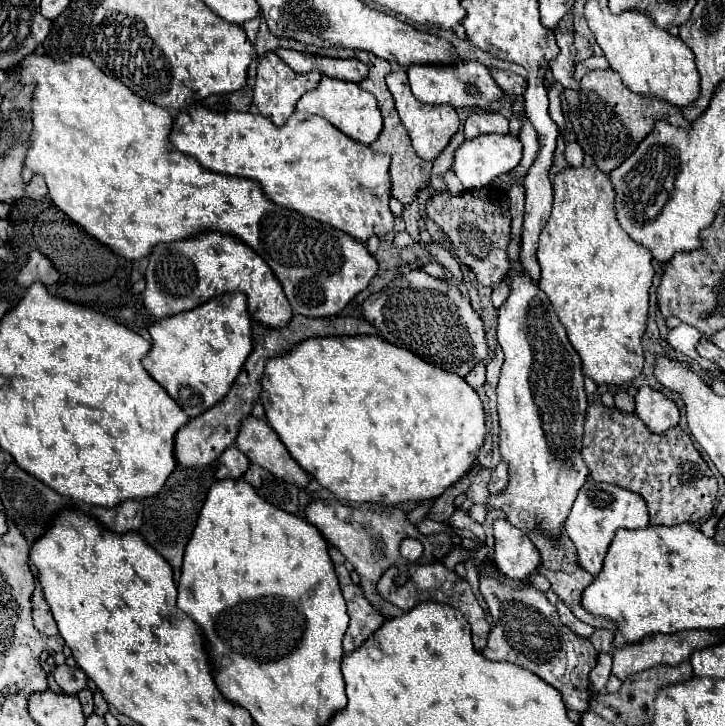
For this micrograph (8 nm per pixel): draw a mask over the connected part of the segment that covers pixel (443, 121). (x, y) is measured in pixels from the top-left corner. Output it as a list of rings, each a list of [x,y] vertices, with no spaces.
[[[396,69],[392,71],[388,77],[386,77],[386,85],[394,97],[394,103],[396,103],[396,111],[400,115],[400,121],[402,125],[408,129],[408,135],[412,139],[412,147],[414,151],[418,153],[418,157],[426,159],[426,161],[434,161],[442,151],[444,147],[450,143],[450,139],[456,135],[458,127],[460,127],[460,119],[456,115],[456,109],[450,107],[450,105],[426,105],[426,103],[420,103],[412,91],[410,91],[410,85],[408,85],[408,77],[406,77],[406,71],[404,69]]]

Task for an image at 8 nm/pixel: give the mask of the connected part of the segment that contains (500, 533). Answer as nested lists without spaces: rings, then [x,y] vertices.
[[[496,519],[494,537],[494,563],[508,579],[524,579],[532,575],[534,569],[540,565],[540,553],[530,537],[524,537],[520,529],[516,529],[510,521]]]

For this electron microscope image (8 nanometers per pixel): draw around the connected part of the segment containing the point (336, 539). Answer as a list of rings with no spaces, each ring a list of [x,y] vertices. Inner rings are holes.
[[[312,501],[308,507],[306,507],[306,519],[320,529],[320,533],[324,535],[324,539],[328,543],[332,543],[354,567],[354,571],[360,575],[360,587],[364,591],[364,597],[376,607],[380,609],[380,613],[384,617],[398,617],[402,615],[404,611],[394,607],[392,603],[384,601],[378,591],[376,591],[376,583],[378,579],[382,577],[382,573],[392,567],[392,565],[398,565],[398,563],[404,563],[398,547],[400,547],[400,541],[406,539],[406,537],[414,537],[414,539],[420,539],[420,543],[424,545],[424,553],[420,557],[420,563],[434,563],[434,561],[442,561],[448,551],[452,549],[452,533],[450,531],[444,531],[444,533],[438,533],[438,535],[420,535],[416,531],[416,525],[408,523],[406,519],[406,513],[400,511],[400,509],[392,509],[390,511],[370,511],[370,509],[352,509],[352,507],[346,507],[338,501]]]

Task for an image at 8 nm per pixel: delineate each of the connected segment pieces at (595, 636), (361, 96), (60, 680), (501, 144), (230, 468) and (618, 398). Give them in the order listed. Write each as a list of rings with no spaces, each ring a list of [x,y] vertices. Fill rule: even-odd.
[[[596,629],[592,635],[590,635],[590,641],[594,645],[594,649],[598,653],[608,653],[612,649],[612,641],[614,641],[614,635],[610,635],[608,629]]]
[[[322,77],[316,89],[304,93],[296,101],[296,109],[312,113],[312,115],[322,115],[326,121],[330,121],[342,133],[346,133],[348,137],[352,137],[354,141],[360,141],[364,145],[374,143],[382,131],[382,115],[380,115],[380,109],[376,105],[376,99],[372,93],[364,91],[358,83]]]
[[[66,663],[54,665],[52,673],[54,673],[54,679],[60,685],[60,689],[68,695],[74,695],[86,687],[86,673],[82,673],[82,669],[78,669],[78,667],[70,667]]]
[[[506,133],[506,135],[480,135],[472,141],[464,141],[454,157],[452,171],[462,181],[464,189],[476,189],[492,183],[496,177],[506,175],[510,169],[518,165],[522,157],[522,143],[518,137]]]
[[[230,447],[218,459],[216,479],[240,479],[246,473],[248,465],[250,465],[248,457],[244,457],[244,453],[238,451],[236,447]]]
[[[620,391],[620,393],[616,393],[614,395],[614,401],[616,401],[616,407],[620,409],[620,411],[624,411],[624,413],[634,413],[634,399],[626,393],[626,391]]]

